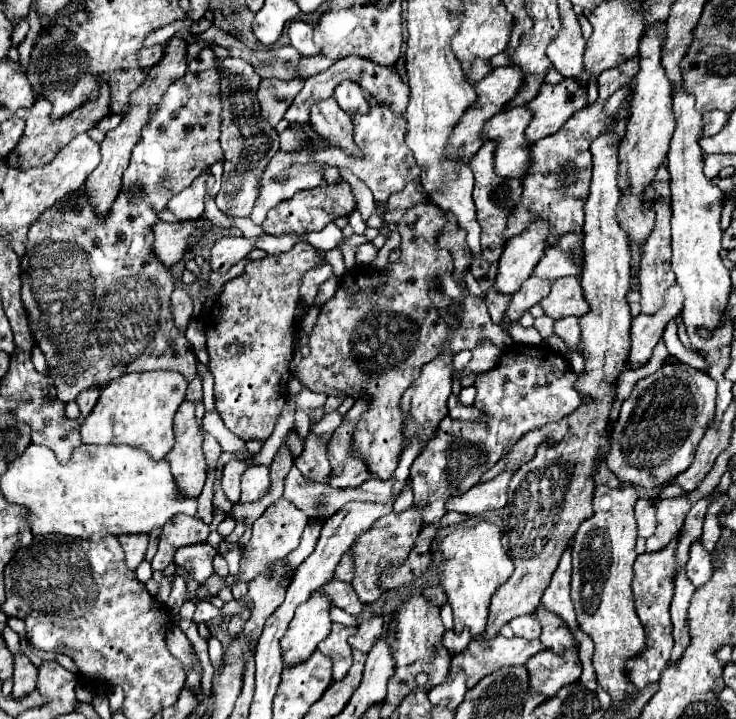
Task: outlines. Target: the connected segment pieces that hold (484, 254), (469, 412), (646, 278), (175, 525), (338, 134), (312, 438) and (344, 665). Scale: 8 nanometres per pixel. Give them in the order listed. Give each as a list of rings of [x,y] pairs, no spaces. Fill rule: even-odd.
[[[485,142],[479,152],[471,158],[471,170],[475,176],[475,190],[473,190],[473,200],[477,206],[477,220],[481,224],[481,256],[475,258],[475,262],[471,262],[471,274],[475,276],[475,280],[479,282],[481,290],[489,290],[495,284],[495,276],[497,276],[497,266],[499,266],[499,258],[503,252],[503,240],[501,240],[501,232],[507,228],[507,216],[509,212],[517,206],[517,202],[521,200],[521,180],[515,178],[499,178],[493,170],[493,150],[495,144],[493,142]]]
[[[451,394],[449,402],[447,402],[447,408],[449,408],[449,416],[453,420],[475,420],[475,418],[483,416],[483,414],[479,414],[479,410],[475,406],[463,406],[459,402],[457,394]]]
[[[665,164],[659,168],[657,180],[655,180],[655,190],[659,190],[659,202],[655,202],[655,212],[657,212],[657,222],[655,228],[643,248],[641,254],[641,274],[639,274],[639,282],[641,282],[641,314],[655,314],[655,310],[659,310],[659,302],[663,302],[663,290],[667,290],[667,286],[675,284],[675,274],[671,270],[671,190],[669,190],[669,178],[667,178],[667,170]]]
[[[177,514],[175,518],[167,520],[159,538],[159,550],[151,560],[153,570],[165,570],[173,562],[173,554],[177,552],[177,548],[205,542],[207,536],[209,526],[203,524],[199,518]]]
[[[335,98],[321,100],[311,108],[311,126],[323,140],[331,142],[331,146],[343,146],[347,156],[359,158],[359,150],[355,150],[353,142],[351,118],[339,108]]]
[[[309,434],[305,438],[305,450],[299,456],[299,460],[301,460],[299,468],[309,480],[329,484],[331,466],[327,460],[327,444],[321,438],[317,438],[315,434]]]
[[[333,624],[331,634],[317,646],[319,652],[329,656],[333,660],[333,680],[345,678],[347,670],[351,668],[351,646],[347,644],[347,638],[355,634],[355,626],[343,626],[343,624]]]

